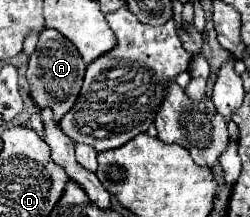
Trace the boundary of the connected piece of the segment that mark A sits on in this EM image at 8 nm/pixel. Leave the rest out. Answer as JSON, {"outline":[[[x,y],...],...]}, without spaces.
{"outline":[[[44,28],[40,32],[40,40],[38,46],[34,50],[34,54],[30,56],[30,64],[28,64],[28,72],[26,72],[26,80],[30,84],[30,96],[36,100],[36,104],[42,106],[50,106],[54,110],[54,118],[62,118],[66,114],[66,110],[70,110],[70,106],[74,106],[80,88],[82,88],[82,78],[86,72],[86,64],[82,60],[82,56],[78,54],[76,46],[64,38],[58,30],[52,28]]]}

